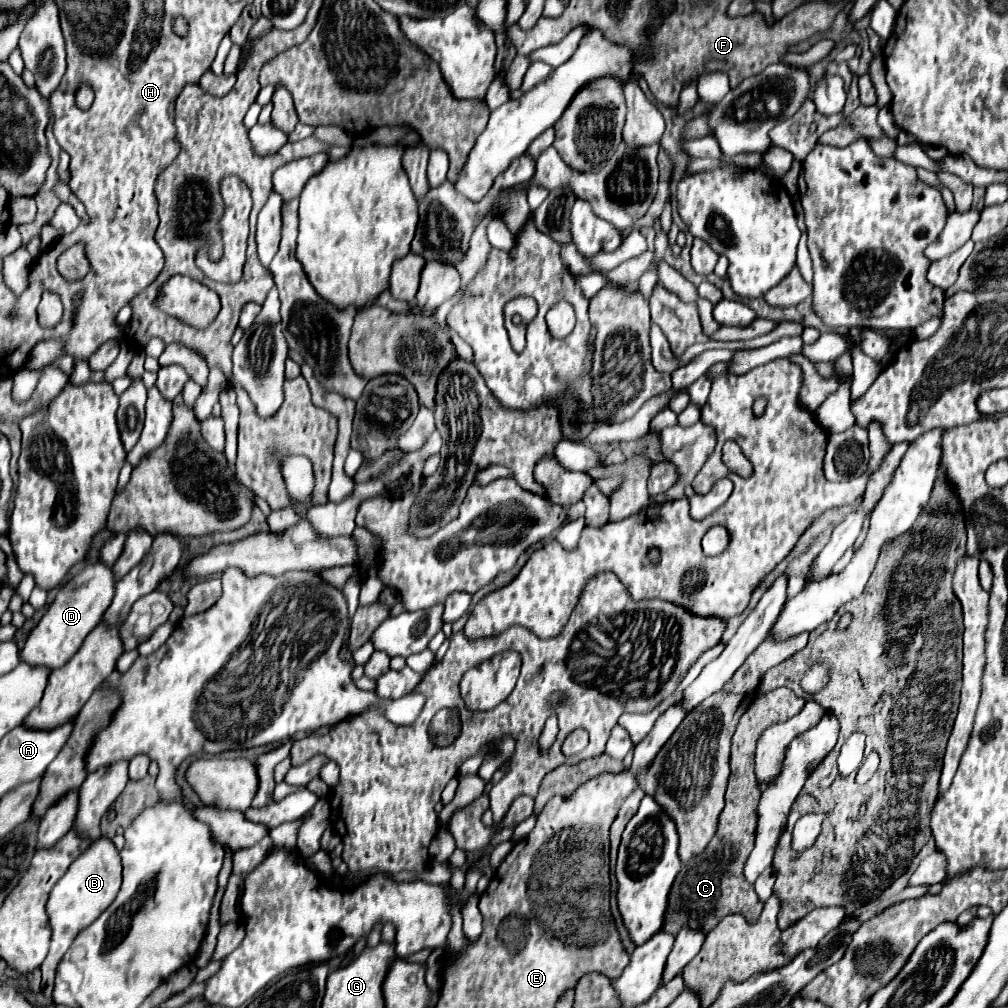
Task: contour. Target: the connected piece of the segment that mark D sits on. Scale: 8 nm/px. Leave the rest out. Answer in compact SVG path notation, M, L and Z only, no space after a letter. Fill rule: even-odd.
M104 562L88 564L82 572L72 576L58 590L50 608L30 632L32 638L26 638L24 650L20 654L22 662L30 666L48 666L52 670L64 666L82 646L84 638L102 622L102 616L108 610L108 604L112 602L112 596L116 592L114 584L116 578L112 576L112 568L108 568Z

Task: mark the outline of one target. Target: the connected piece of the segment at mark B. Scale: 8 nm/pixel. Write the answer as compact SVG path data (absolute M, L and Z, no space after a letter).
M100 838L100 840L92 842L86 852L82 852L82 856L68 868L68 872L52 888L50 898L46 902L52 938L50 938L48 956L40 966L40 970L42 970L42 994L46 998L52 996L56 968L58 968L62 956L66 954L66 950L70 948L72 940L76 938L76 934L80 930L88 928L88 924L92 924L100 916L100 912L104 912L108 908L108 904L112 904L112 900L116 898L116 894L120 890L120 884L122 884L120 854L118 854L116 846L112 844L112 840Z

